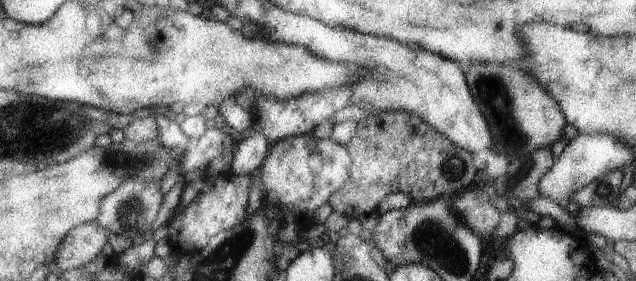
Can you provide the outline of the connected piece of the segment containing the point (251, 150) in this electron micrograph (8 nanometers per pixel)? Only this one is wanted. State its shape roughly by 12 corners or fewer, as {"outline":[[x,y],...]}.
{"outline":[[252,131],[241,140],[228,166],[238,175],[257,170],[268,141]]}

